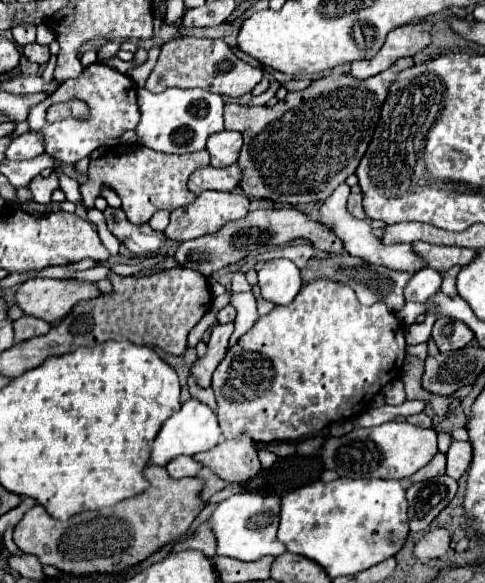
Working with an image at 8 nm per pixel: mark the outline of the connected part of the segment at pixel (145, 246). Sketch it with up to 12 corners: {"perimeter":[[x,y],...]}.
{"perimeter":[[106,208],[108,230],[136,256],[156,254],[166,234]]}

